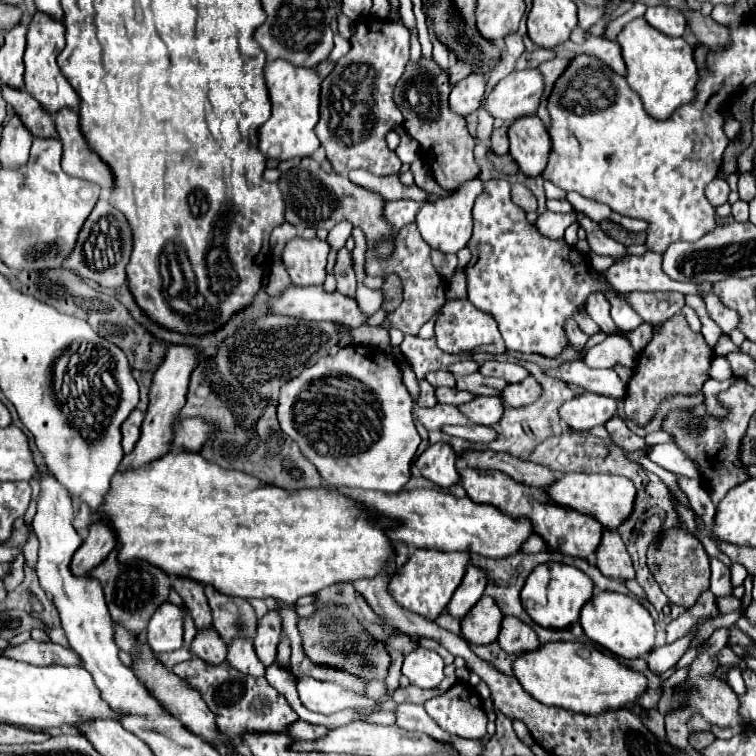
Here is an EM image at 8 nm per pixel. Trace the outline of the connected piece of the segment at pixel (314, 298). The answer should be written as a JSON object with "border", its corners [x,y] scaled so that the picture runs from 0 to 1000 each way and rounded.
{"border":[[[380,378],[369,392],[358,392],[356,399],[356,413],[358,415],[372,415],[372,418],[393,418],[401,423],[435,423],[435,426],[446,426],[454,431],[480,431],[485,429],[488,418],[475,407],[472,397],[464,392],[454,392],[451,386],[433,386],[427,378]]]}

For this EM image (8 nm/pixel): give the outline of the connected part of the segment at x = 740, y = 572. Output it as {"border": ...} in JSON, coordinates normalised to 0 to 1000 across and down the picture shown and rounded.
{"border":[[[970,745],[966,750],[967,758],[967,770],[970,772],[970,778],[981,774],[981,770],[989,762],[989,757],[984,749],[976,745]]]}

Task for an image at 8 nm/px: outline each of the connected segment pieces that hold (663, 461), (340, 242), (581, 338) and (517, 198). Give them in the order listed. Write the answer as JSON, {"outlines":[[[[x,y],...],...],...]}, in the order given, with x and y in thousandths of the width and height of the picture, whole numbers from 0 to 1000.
{"outlines":[[[[869,587],[864,590],[858,606],[864,611],[869,611],[872,616],[882,619],[885,624],[893,624],[898,630],[909,630],[909,632],[927,632],[925,616],[919,608],[914,608],[898,590],[893,587]]],[[[448,294],[446,299],[440,299],[440,304],[435,304],[435,312],[433,312],[433,320],[440,331],[448,331],[456,325],[456,317],[464,312],[464,296],[462,294]]],[[[753,421],[753,426],[747,426],[747,442],[750,442],[750,447],[753,447],[755,460],[761,460],[763,466],[771,466],[774,452],[779,450],[779,444],[776,444],[776,442],[771,442],[755,421]]],[[[679,243],[676,246],[676,262],[694,280],[708,280],[708,275],[710,275],[710,265],[708,265],[705,254],[692,243]]]]}

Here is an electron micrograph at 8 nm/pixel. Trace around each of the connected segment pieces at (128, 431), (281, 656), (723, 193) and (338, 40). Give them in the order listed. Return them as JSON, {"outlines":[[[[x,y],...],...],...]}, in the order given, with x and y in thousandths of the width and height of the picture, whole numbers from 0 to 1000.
{"outlines":[[[[176,542],[173,550],[163,558],[160,571],[163,571],[163,595],[165,595],[165,601],[171,601],[176,595],[176,590],[181,587],[181,582],[184,582],[187,558],[189,558],[189,545],[184,545],[184,542]]],[[[374,841],[372,849],[369,849],[369,857],[366,857],[366,876],[377,884],[382,884],[382,865],[385,865],[385,857],[382,857],[382,844]]],[[[943,235],[935,249],[933,249],[933,259],[943,272],[959,270],[962,259],[964,259],[964,243],[959,235]]],[[[443,45],[442,48],[442,63],[438,67],[434,79],[439,82],[444,82],[451,75],[454,75],[459,69],[463,66],[463,56],[462,53],[456,53],[455,50],[451,50],[447,45]]]]}

